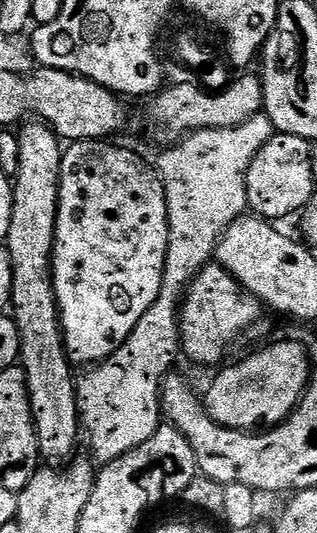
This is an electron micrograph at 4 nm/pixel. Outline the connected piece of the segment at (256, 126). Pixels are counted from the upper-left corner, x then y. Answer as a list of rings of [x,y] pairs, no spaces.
[[[267,114],[251,116],[249,120],[236,126],[230,126],[229,128],[201,128],[191,134],[185,135],[179,142],[173,143],[176,144],[173,148],[166,149],[157,160],[154,160],[154,167],[157,174],[160,175],[160,181],[164,187],[164,193],[166,194],[166,214],[168,215],[168,249],[166,250],[166,258],[164,259],[164,281],[162,282],[160,297],[152,303],[150,310],[146,310],[146,314],[142,314],[142,322],[138,322],[138,326],[134,326],[130,338],[126,338],[126,342],[109,360],[103,360],[101,364],[89,367],[87,371],[85,371],[88,373],[86,373],[84,377],[79,377],[79,379],[76,380],[76,401],[78,402],[78,410],[80,411],[82,436],[83,439],[88,439],[88,448],[92,451],[90,456],[93,461],[107,462],[117,460],[122,454],[134,450],[134,446],[142,446],[142,442],[146,442],[146,438],[150,438],[160,429],[162,423],[162,413],[160,411],[160,381],[165,374],[173,371],[172,363],[175,362],[176,355],[179,357],[182,352],[180,342],[181,301],[184,298],[185,292],[188,290],[188,285],[192,283],[192,280],[195,279],[197,274],[202,271],[203,268],[207,267],[213,259],[216,246],[220,243],[220,238],[223,236],[225,229],[227,229],[237,217],[245,215],[246,209],[248,208],[246,174],[250,170],[250,162],[254,162],[258,150],[262,146],[266,146],[266,142],[270,142],[270,138],[273,134],[272,120]]]

